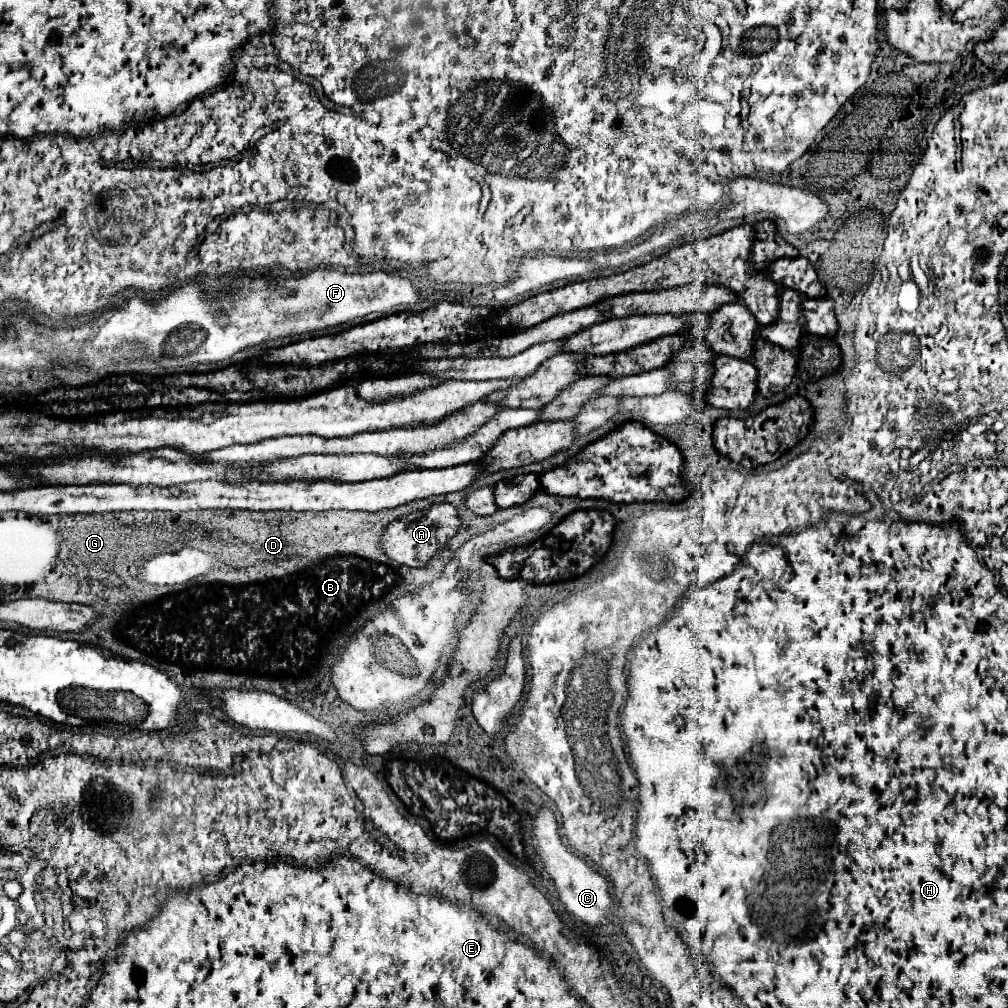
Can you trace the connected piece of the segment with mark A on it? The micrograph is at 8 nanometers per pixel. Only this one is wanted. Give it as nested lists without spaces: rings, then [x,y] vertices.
[[[450,503],[432,505],[424,511],[414,511],[396,523],[390,523],[390,527],[386,527],[386,531],[384,531],[382,547],[384,547],[386,555],[390,555],[394,561],[398,561],[402,565],[424,567],[436,555],[436,551],[440,551],[444,545],[448,545],[448,541],[452,539],[452,535],[456,535],[460,525],[462,525],[462,521],[460,521],[454,505],[450,505]]]

